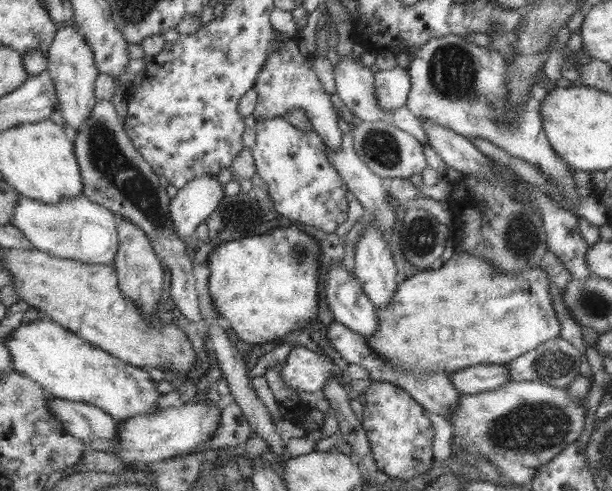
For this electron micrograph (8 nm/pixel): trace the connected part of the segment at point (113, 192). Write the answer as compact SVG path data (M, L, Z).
M98 100L86 117L84 129L72 137L75 156L81 169L83 195L92 202L112 210L118 219L130 220L136 224L152 243L154 252L171 272L172 299L181 313L191 322L200 323L200 298L192 274L192 261L186 254L188 248L184 239L176 235L170 215L170 196L160 186L160 177L152 171L150 164L139 154L134 143L121 130L122 120L112 101Z

